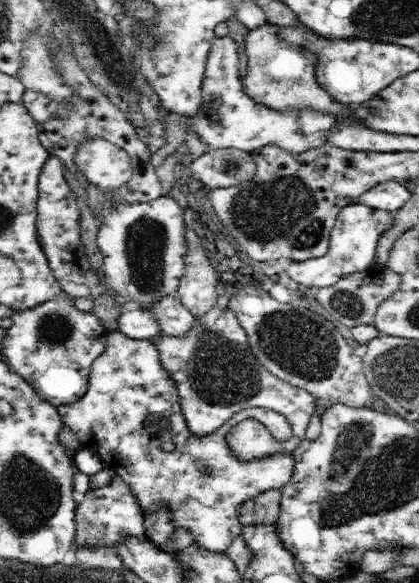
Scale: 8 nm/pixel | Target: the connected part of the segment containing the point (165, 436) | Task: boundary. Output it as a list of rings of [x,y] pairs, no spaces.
[[[119,330],[106,337],[105,351],[95,359],[89,373],[87,393],[77,401],[58,405],[61,422],[79,438],[81,447],[94,451],[108,470],[114,471],[137,498],[144,513],[154,512],[161,504],[169,506],[175,527],[189,528],[196,543],[212,552],[224,552],[235,537],[242,534],[242,524],[237,520],[237,505],[254,500],[269,489],[283,489],[294,470],[292,453],[277,453],[265,459],[239,461],[229,451],[226,435],[245,419],[257,419],[277,441],[287,441],[293,435],[288,420],[269,408],[242,409],[223,427],[205,437],[195,437],[187,424],[180,406],[175,380],[161,366],[159,352],[151,340],[133,339]]]

